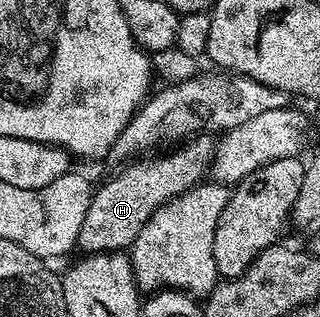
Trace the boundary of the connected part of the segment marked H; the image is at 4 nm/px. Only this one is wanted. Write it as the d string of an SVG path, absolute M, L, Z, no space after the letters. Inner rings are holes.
M209 133L200 134L171 149L174 150L171 154L162 154L159 158L142 156L123 165L115 178L108 179L91 193L84 224L78 233L77 249L86 254L104 254L122 252L133 246L136 236L140 236L140 228L148 224L159 206L188 192L207 177L215 145Z

